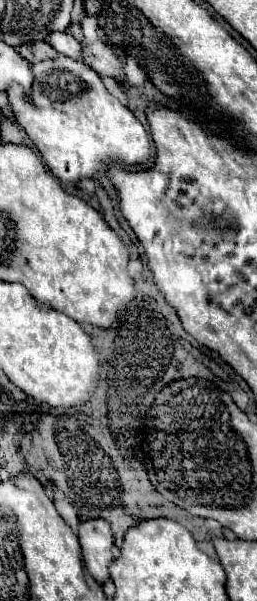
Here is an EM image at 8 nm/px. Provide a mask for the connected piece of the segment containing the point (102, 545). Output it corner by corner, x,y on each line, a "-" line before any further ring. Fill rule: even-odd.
88,520
78,524
78,538
82,546
82,556
84,556
84,566
86,570
94,576
96,582
106,582
110,578
108,568
110,562
114,560
112,546
112,530
106,520

